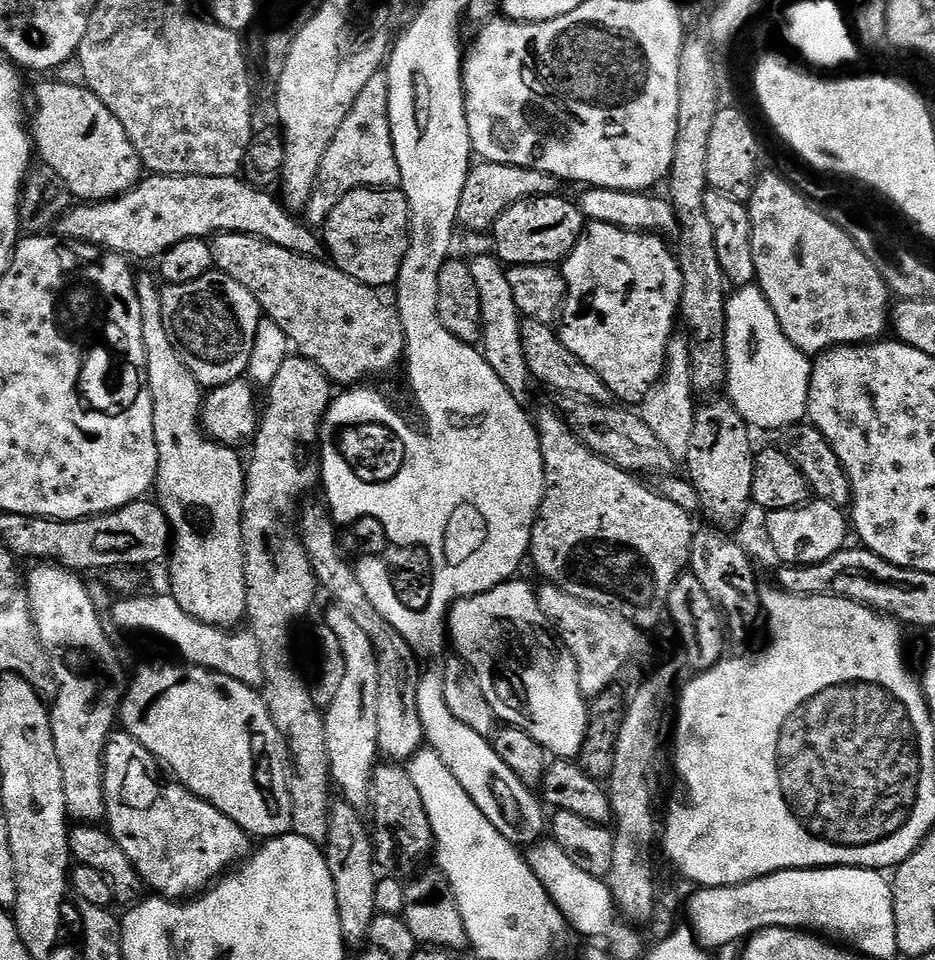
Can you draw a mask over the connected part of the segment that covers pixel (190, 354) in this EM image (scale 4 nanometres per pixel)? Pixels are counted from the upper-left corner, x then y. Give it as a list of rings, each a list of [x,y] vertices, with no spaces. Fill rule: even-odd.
[[[211,270],[185,284],[168,284],[161,291],[160,301],[166,334],[170,334],[174,350],[200,385],[211,390],[247,373],[262,313],[254,294],[242,282]]]

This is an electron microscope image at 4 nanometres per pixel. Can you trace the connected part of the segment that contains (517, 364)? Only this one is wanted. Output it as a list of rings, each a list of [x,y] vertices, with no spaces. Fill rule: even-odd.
[[[484,253],[469,261],[469,268],[478,289],[479,304],[482,306],[483,326],[481,328],[481,345],[484,357],[490,363],[498,378],[514,396],[519,405],[529,407],[532,400],[530,373],[525,366],[525,355],[522,353],[520,326],[522,317],[511,293],[507,269],[495,255]]]

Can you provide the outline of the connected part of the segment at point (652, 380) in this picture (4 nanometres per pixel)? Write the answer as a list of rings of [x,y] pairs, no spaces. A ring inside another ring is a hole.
[[[592,222],[585,227],[572,253],[562,261],[564,281],[568,289],[564,295],[563,309],[558,317],[558,335],[560,341],[566,346],[566,350],[570,350],[570,354],[574,354],[586,366],[590,366],[590,370],[594,370],[594,374],[598,374],[598,378],[602,378],[602,382],[606,382],[606,386],[612,391],[613,397],[617,401],[623,402],[628,406],[639,406],[643,404],[644,399],[650,394],[650,390],[658,383],[661,376],[663,376],[664,364],[668,361],[668,343],[671,342],[678,328],[680,299],[682,298],[682,270],[680,269],[680,261],[677,253],[673,249],[671,252],[668,249],[667,242],[664,240],[667,239],[660,234],[627,232],[625,228],[619,228],[618,226]]]

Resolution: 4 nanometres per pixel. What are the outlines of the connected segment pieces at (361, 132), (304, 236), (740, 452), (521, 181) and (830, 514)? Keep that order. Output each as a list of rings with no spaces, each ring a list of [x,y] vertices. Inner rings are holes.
[[[383,71],[376,72],[374,78],[366,82],[350,114],[346,114],[338,134],[334,134],[322,158],[316,188],[308,200],[307,223],[312,226],[323,225],[334,210],[336,203],[346,193],[353,192],[355,188],[382,188],[385,190],[400,188],[400,171],[398,162],[394,158],[394,144],[390,138],[388,78]]]
[[[148,174],[136,187],[112,200],[80,202],[68,209],[54,228],[63,239],[77,240],[83,244],[93,244],[108,252],[116,252],[133,261],[159,258],[171,247],[177,246],[187,239],[212,238],[221,232],[241,232],[262,238],[266,242],[274,242],[274,246],[282,246],[299,256],[325,255],[326,249],[321,237],[316,236],[311,227],[299,215],[285,208],[279,199],[272,197],[271,191],[256,188],[239,175],[235,176],[158,176]]]
[[[712,398],[709,404],[701,403],[696,409],[694,434],[690,434],[690,450],[686,461],[687,479],[700,495],[700,507],[716,520],[728,524],[740,520],[753,507],[752,487],[756,452],[752,448],[750,426],[738,414],[731,400]]]
[[[498,162],[473,163],[466,178],[466,186],[462,186],[462,202],[458,202],[459,227],[469,228],[467,231],[472,234],[487,233],[510,206],[535,196],[555,196],[561,188],[561,181],[542,170]]]
[[[819,498],[800,508],[774,510],[763,518],[764,528],[768,531],[768,540],[772,543],[772,552],[784,566],[789,564],[810,566],[818,562],[826,562],[826,558],[838,554],[850,540],[849,517],[841,509]]]

